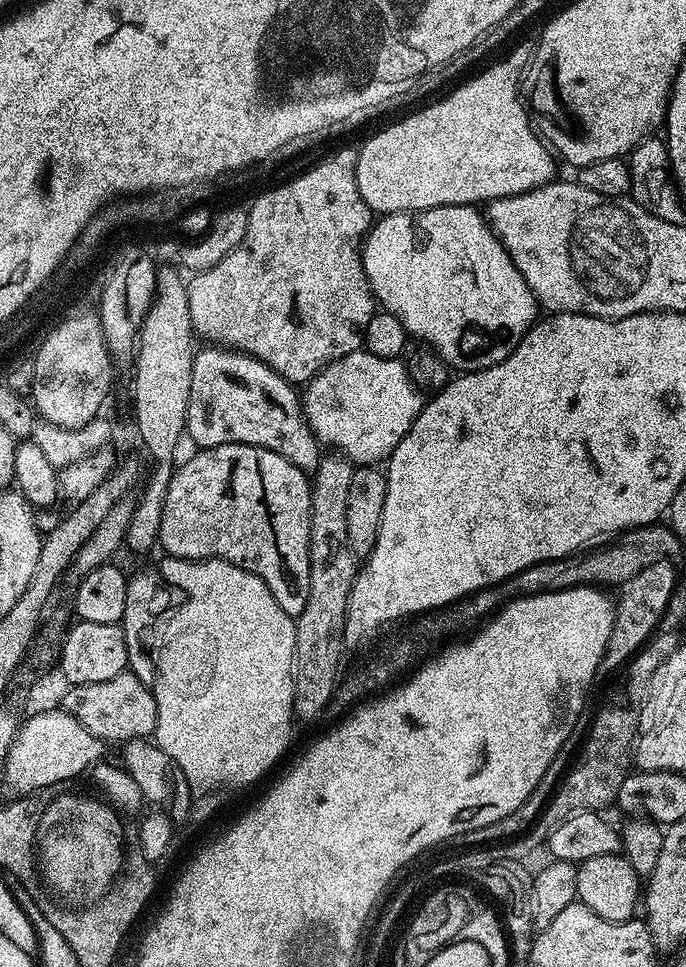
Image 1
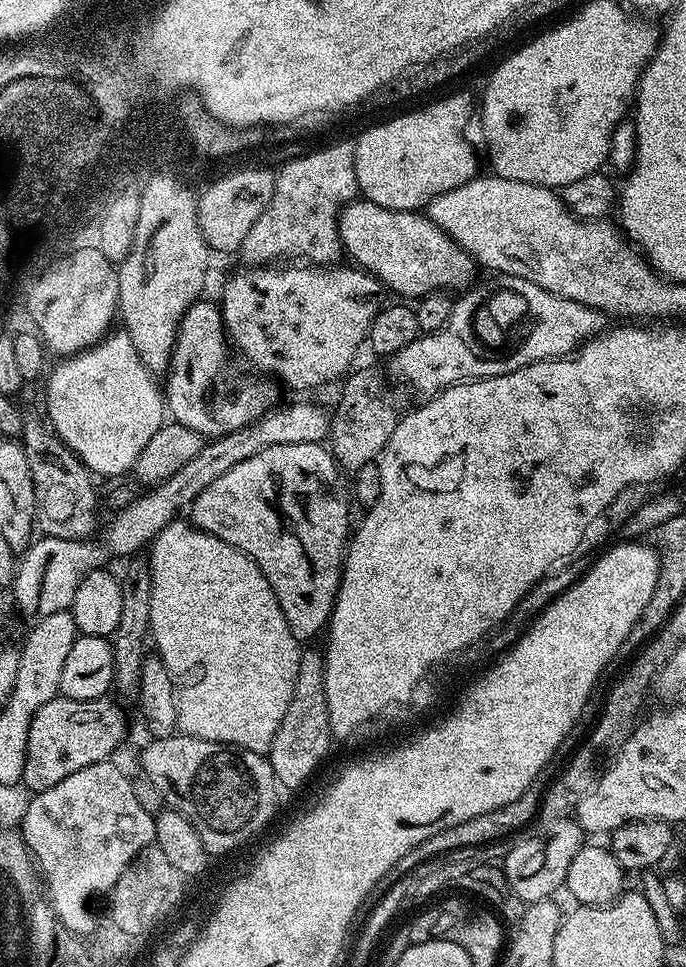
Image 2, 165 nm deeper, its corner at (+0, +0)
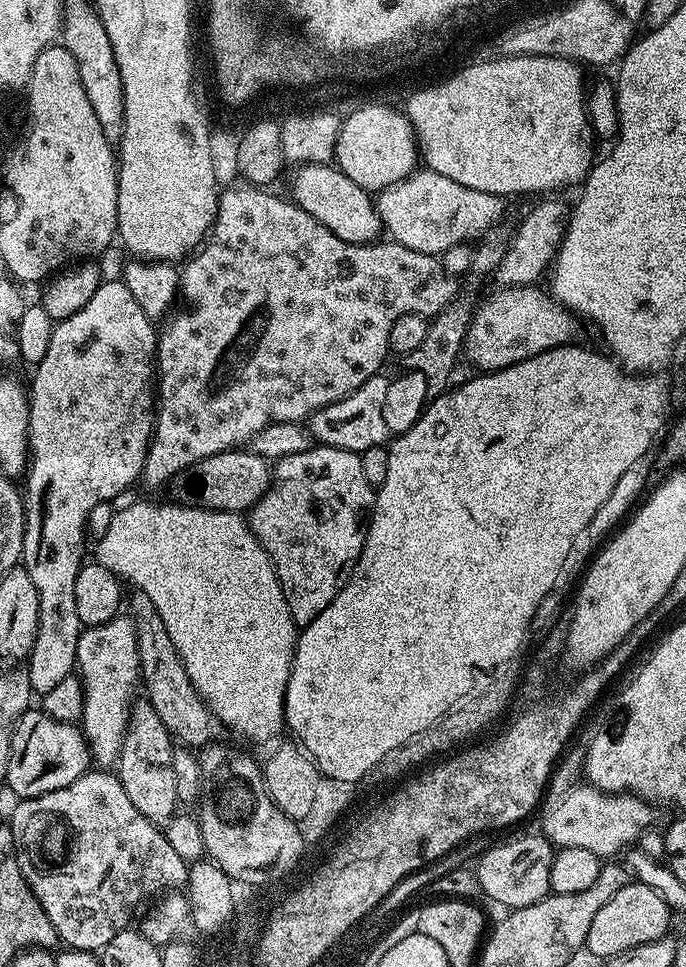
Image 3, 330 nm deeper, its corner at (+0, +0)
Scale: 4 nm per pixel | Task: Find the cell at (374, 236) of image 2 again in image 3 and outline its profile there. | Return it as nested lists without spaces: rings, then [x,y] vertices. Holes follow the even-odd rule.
[[[301,164],[292,176],[292,193],[290,199],[297,204],[310,218],[322,222],[326,230],[338,234],[346,242],[355,244],[370,244],[381,235],[382,225],[376,206],[369,193],[362,186],[355,184],[340,169],[327,164]]]

